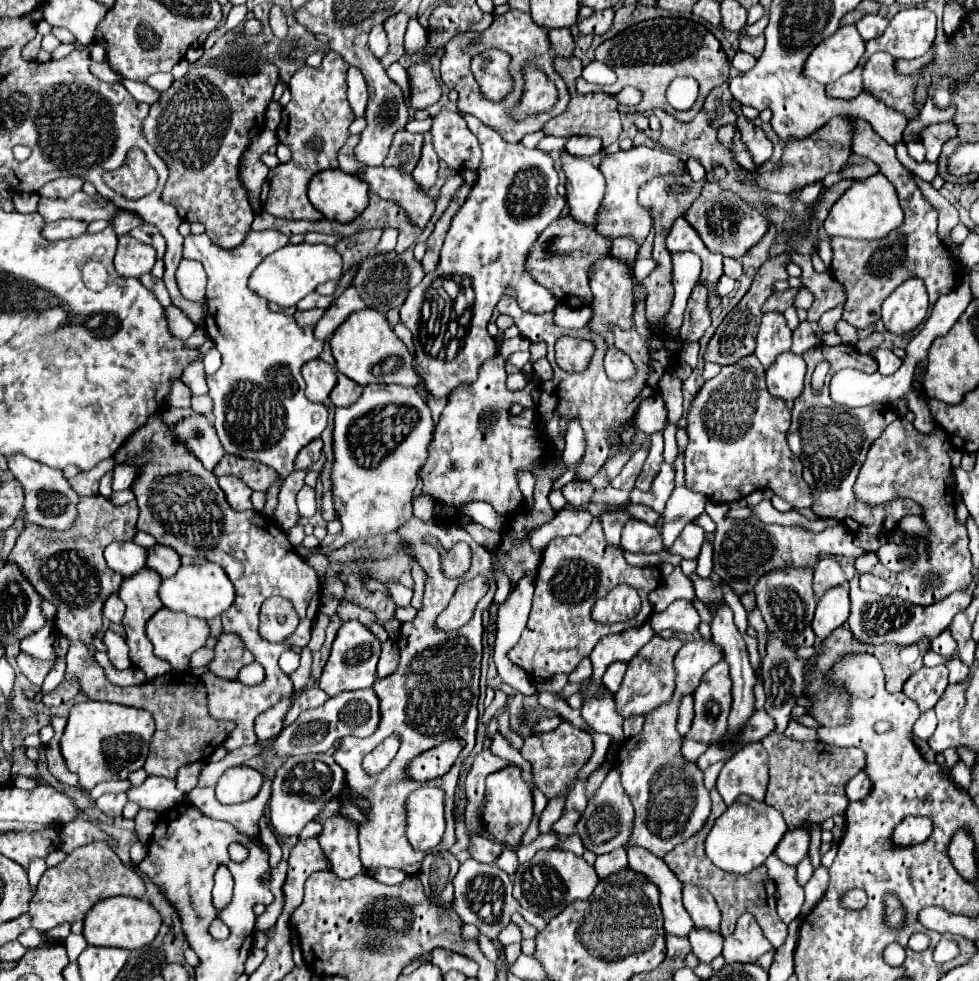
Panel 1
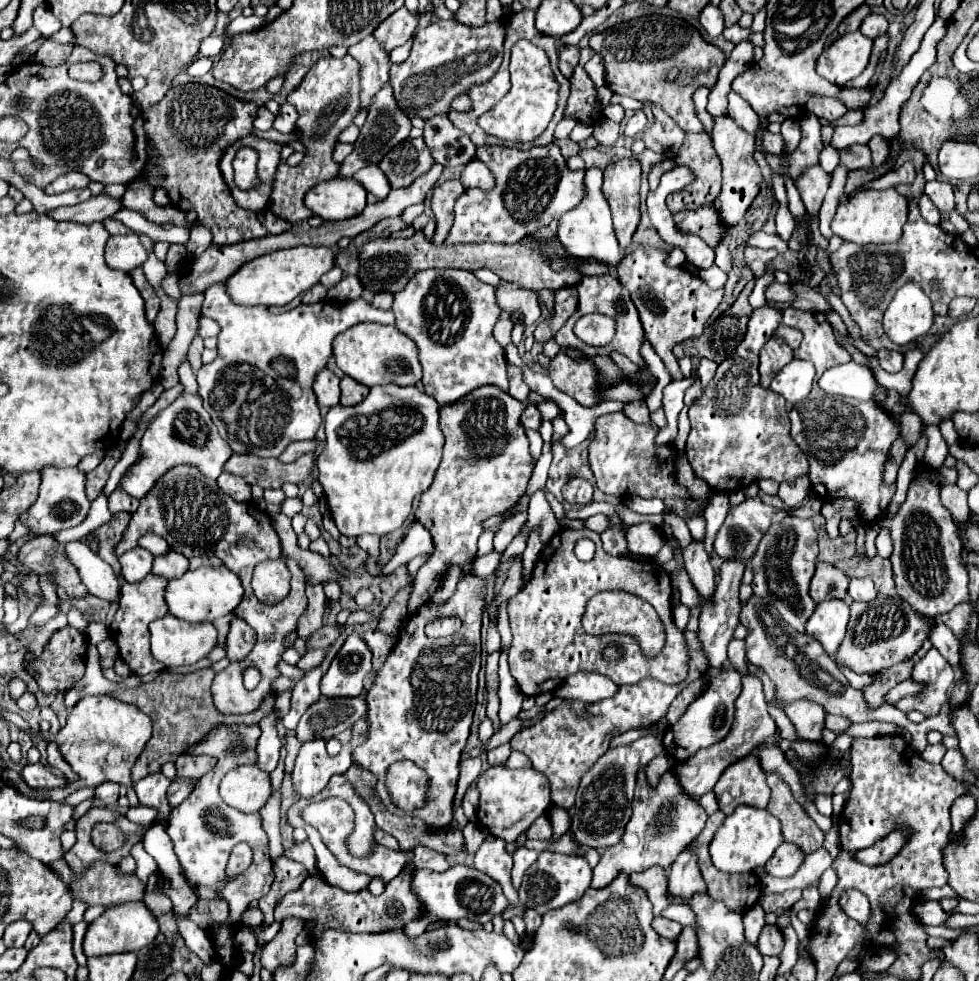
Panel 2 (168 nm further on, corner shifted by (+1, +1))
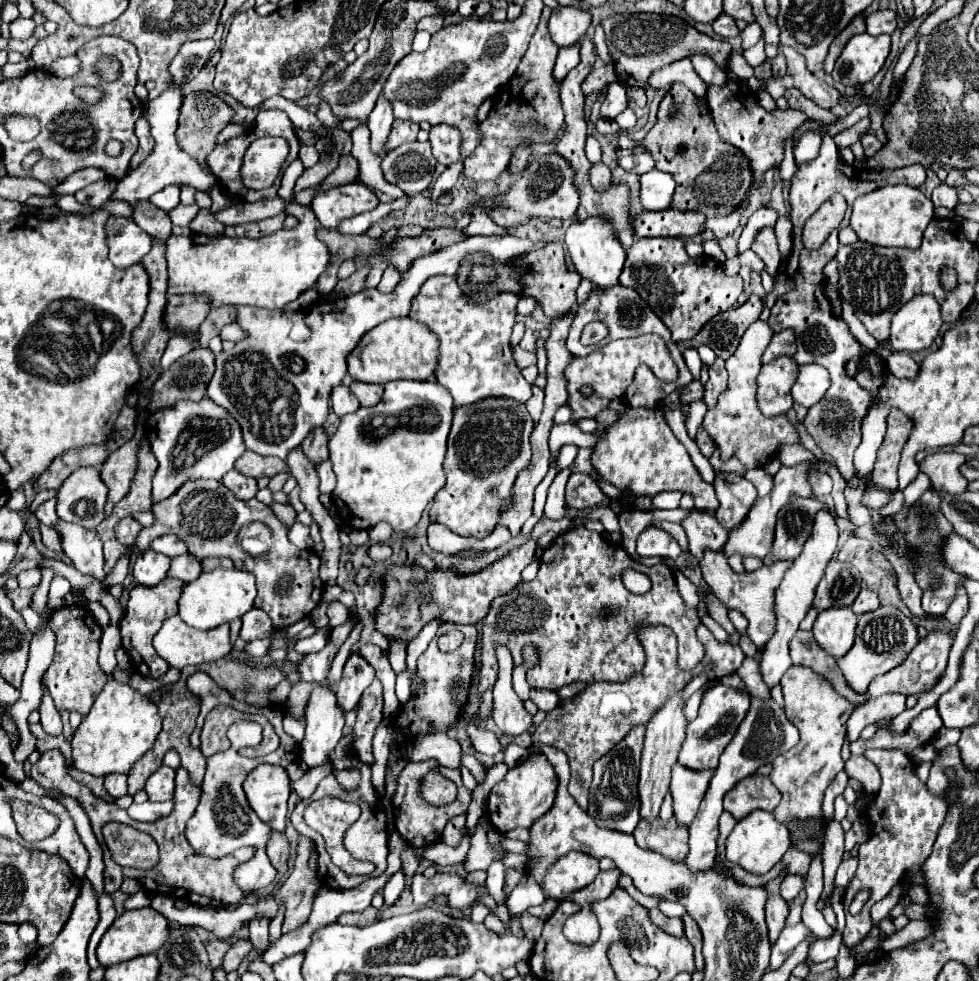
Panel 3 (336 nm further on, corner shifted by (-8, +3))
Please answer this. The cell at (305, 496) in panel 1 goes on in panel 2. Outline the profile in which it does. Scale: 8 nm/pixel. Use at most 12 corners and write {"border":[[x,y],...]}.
{"border":[[299,497],[285,499],[281,513],[287,517],[301,513],[303,503]]}

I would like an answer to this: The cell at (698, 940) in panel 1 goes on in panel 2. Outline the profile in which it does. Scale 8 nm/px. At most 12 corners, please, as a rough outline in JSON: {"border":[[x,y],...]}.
{"border":[[669,905],[661,915],[695,929],[695,917],[685,905]]}

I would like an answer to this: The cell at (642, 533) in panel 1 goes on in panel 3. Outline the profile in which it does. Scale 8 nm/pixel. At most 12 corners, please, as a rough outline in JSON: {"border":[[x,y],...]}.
{"border":[[646,527],[638,535],[642,557],[676,559],[678,541],[660,527]]}

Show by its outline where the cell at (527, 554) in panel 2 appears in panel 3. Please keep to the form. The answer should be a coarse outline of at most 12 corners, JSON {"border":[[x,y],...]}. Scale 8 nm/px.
{"border":[[570,469],[556,475],[548,489],[546,519],[562,519],[568,511],[565,487]]}

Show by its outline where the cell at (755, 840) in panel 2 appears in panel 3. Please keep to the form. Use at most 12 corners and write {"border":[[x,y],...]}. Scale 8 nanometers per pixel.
{"border":[[754,811],[726,839],[726,859],[766,873],[792,843],[772,813]]}

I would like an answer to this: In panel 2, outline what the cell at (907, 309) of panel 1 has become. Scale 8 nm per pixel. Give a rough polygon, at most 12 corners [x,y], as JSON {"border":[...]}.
{"border":[[903,285],[885,311],[895,345],[929,333],[931,301]]}

